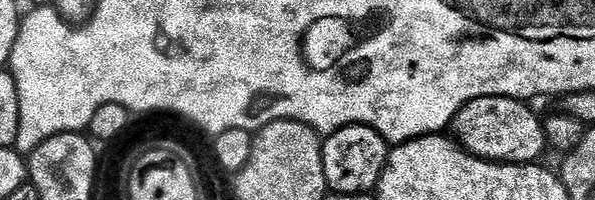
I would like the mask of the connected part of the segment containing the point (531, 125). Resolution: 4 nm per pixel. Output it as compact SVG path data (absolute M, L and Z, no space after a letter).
M483 96L471 100L453 117L451 134L454 139L476 158L506 164L533 164L547 150L544 121L532 110L532 105L519 98Z

